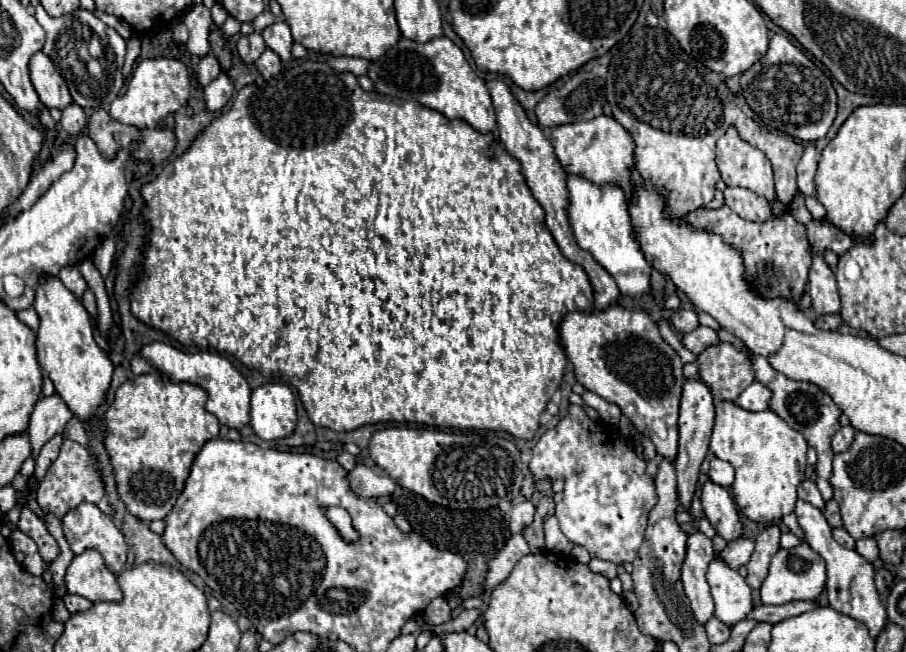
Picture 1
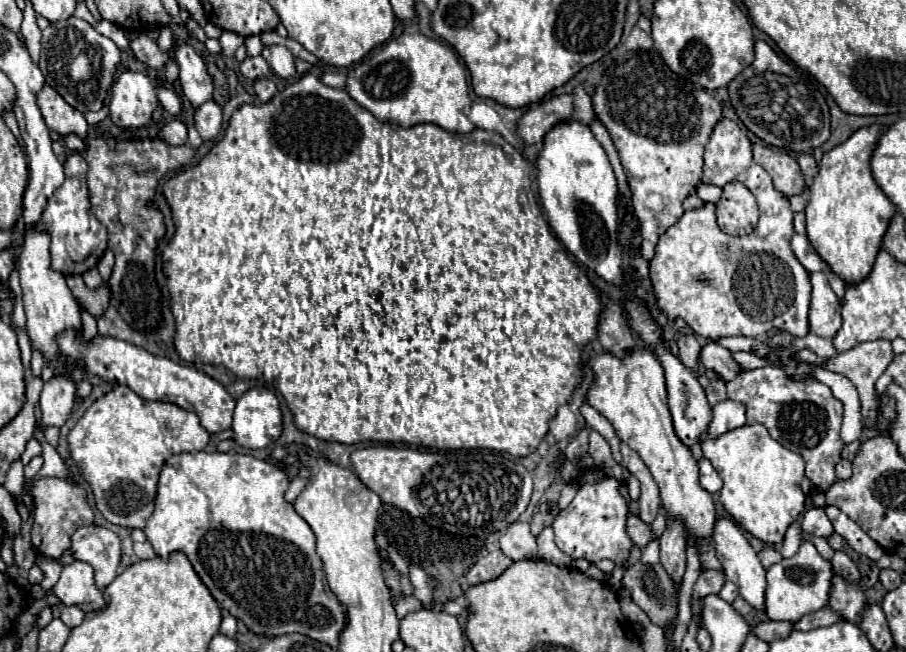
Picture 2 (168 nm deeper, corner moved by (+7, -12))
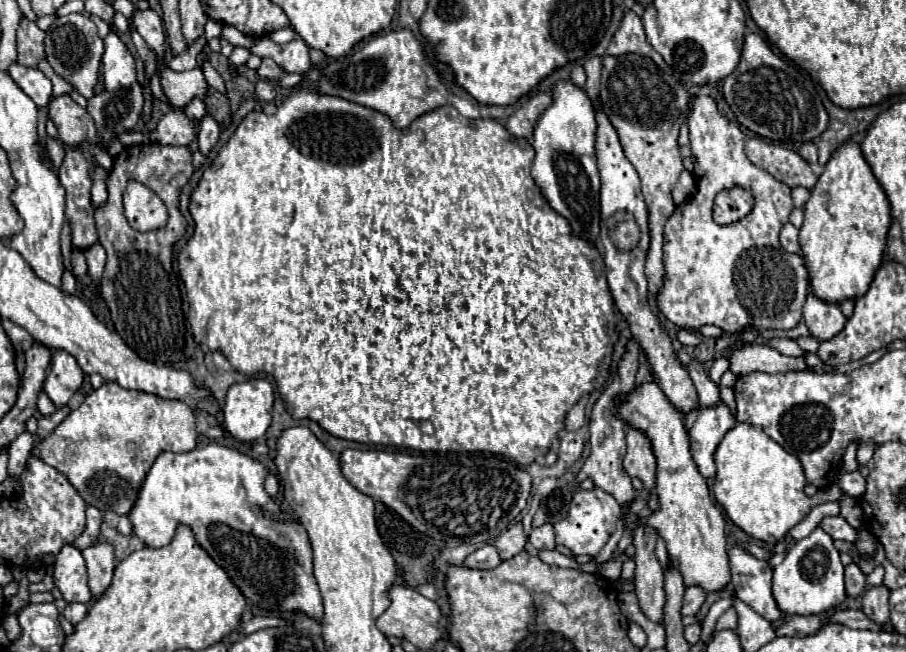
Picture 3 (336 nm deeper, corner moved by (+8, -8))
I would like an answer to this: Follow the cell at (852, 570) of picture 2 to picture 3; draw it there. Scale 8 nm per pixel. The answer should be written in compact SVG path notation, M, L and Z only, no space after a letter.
M848 565L846 567L846 593L850 597L858 597L860 593L864 593L866 587L866 575L860 571L858 565Z

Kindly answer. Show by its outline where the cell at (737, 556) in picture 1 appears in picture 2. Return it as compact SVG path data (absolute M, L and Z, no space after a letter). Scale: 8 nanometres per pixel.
M703 569L695 587L693 587L693 595L697 595L697 599L703 599L709 593L719 593L723 583L725 583L725 575L723 571L711 571L711 569Z

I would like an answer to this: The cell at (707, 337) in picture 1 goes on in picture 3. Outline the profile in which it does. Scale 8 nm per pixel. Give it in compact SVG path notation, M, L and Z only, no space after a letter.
M742 345L734 347L728 355L730 371L748 375L754 371L764 373L786 373L786 371L806 371L808 365L804 357L786 357L768 345Z

